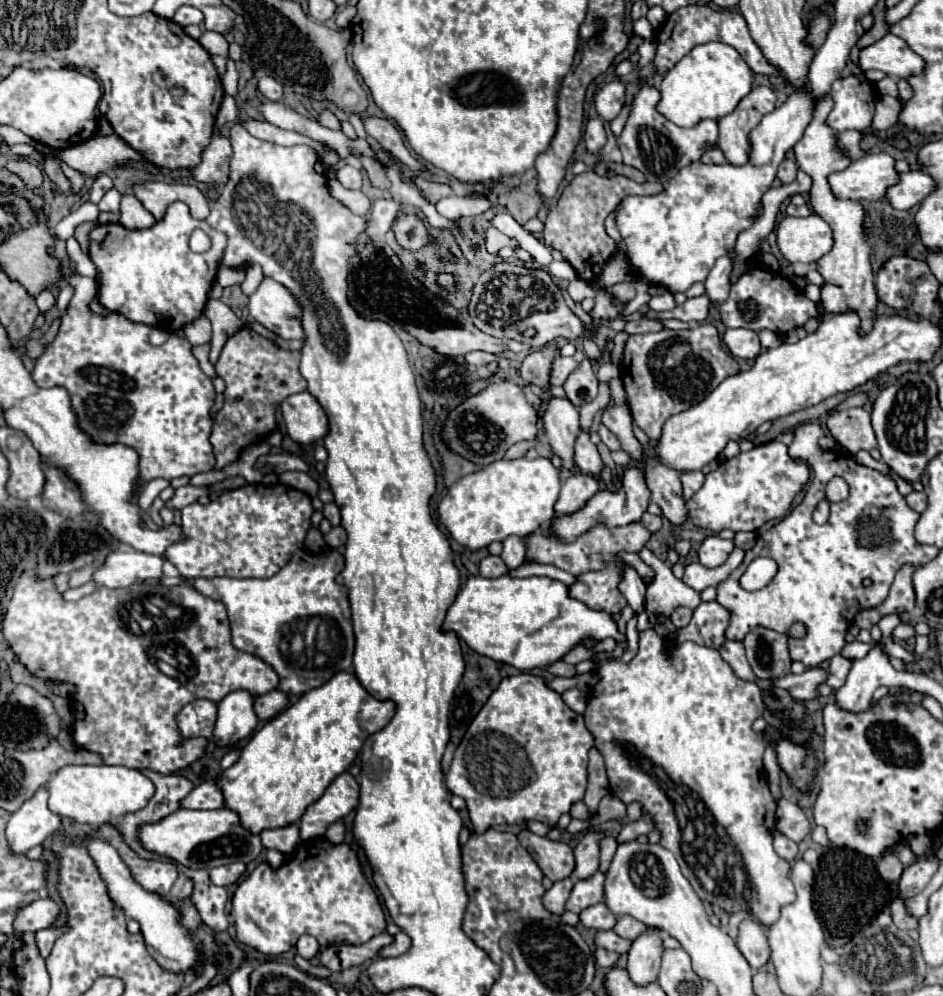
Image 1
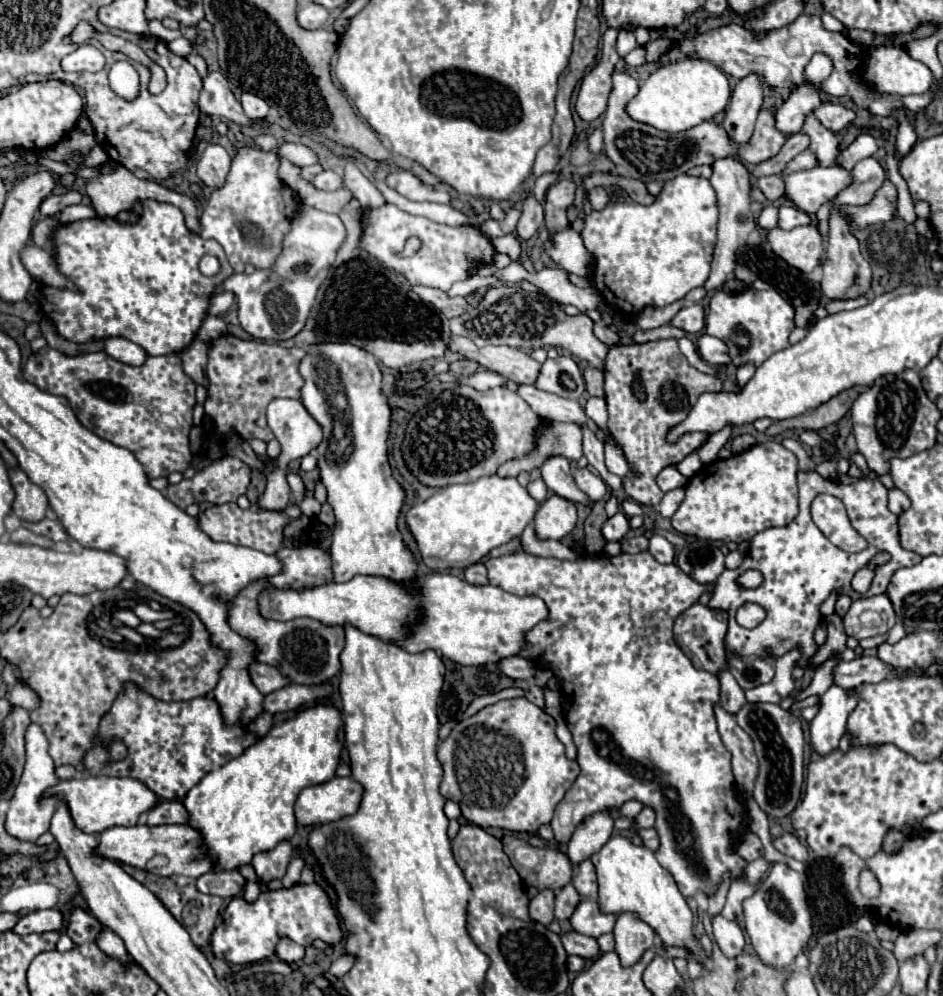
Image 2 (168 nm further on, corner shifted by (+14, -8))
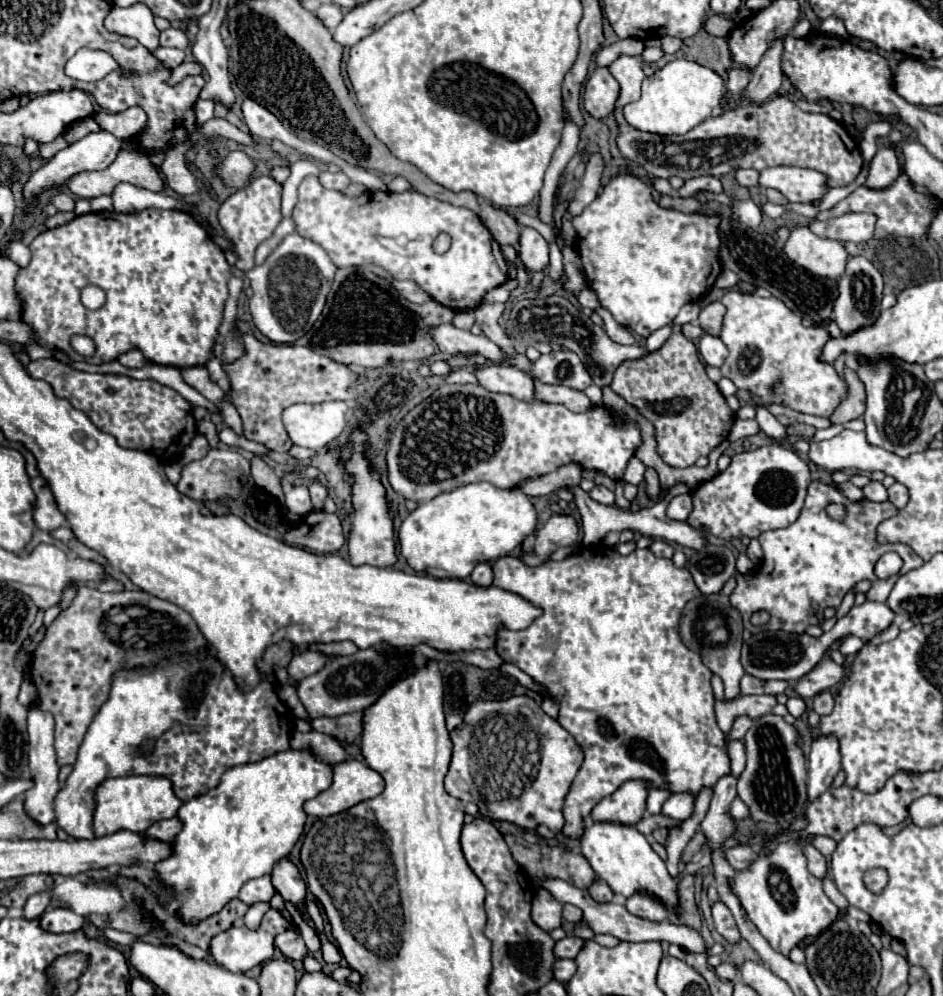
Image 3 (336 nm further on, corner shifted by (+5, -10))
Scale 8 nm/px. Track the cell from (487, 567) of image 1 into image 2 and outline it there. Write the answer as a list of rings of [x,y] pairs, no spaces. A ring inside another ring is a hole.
[[[484,562],[468,566],[464,570],[464,574],[466,574],[466,582],[468,584],[488,584],[488,570],[486,570]]]

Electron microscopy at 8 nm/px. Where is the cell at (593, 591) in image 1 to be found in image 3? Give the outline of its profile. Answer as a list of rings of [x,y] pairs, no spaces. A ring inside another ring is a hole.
[[[597,544],[597,546],[585,548],[577,554],[561,560],[561,562],[547,562],[547,564],[537,566],[537,568],[529,568],[529,566],[521,564],[521,560],[515,558],[515,556],[505,556],[505,558],[499,558],[493,564],[493,574],[495,574],[493,586],[501,586],[503,590],[509,590],[509,592],[525,598],[527,602],[531,602],[533,606],[543,610],[541,618],[537,618],[525,630],[509,630],[509,628],[501,626],[497,630],[497,644],[495,644],[497,654],[503,658],[503,662],[511,662],[511,664],[519,666],[525,674],[529,674],[535,680],[535,684],[539,684],[547,690],[547,694],[559,704],[557,722],[575,738],[575,742],[585,752],[585,760],[583,760],[583,764],[581,764],[581,768],[579,768],[579,772],[577,772],[577,776],[571,784],[571,790],[565,798],[565,804],[563,804],[563,816],[565,816],[563,834],[565,836],[569,836],[569,838],[581,836],[581,820],[585,820],[585,816],[591,814],[593,806],[601,798],[613,794],[629,778],[645,778],[655,788],[669,788],[671,792],[699,794],[699,790],[703,786],[713,786],[725,772],[731,772],[729,756],[725,752],[725,734],[717,728],[717,722],[715,722],[713,690],[711,690],[711,684],[709,684],[711,670],[705,668],[705,664],[701,662],[701,656],[697,656],[697,652],[691,652],[689,648],[685,648],[685,644],[679,638],[679,618],[681,618],[681,612],[683,612],[685,604],[689,600],[701,596],[701,592],[695,586],[695,582],[693,582],[687,568],[677,568],[671,560],[657,558],[649,548],[635,550],[629,556],[621,556],[615,548]]]

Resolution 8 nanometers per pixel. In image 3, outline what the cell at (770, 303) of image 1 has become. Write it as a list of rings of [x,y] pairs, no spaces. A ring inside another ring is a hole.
[[[731,290],[721,298],[721,302],[727,306],[721,340],[729,348],[729,356],[721,366],[721,374],[729,378],[737,386],[737,390],[747,390],[759,396],[765,404],[779,404],[803,414],[829,418],[849,394],[845,378],[837,374],[831,362],[821,360],[821,350],[829,340],[829,332],[823,326],[801,326],[801,318],[773,296],[759,298],[757,294]]]

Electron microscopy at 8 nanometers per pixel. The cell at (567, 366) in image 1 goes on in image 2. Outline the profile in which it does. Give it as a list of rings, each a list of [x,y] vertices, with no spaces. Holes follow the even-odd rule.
[[[452,336],[452,352],[462,354],[464,358],[476,360],[486,370],[498,372],[506,380],[516,384],[534,384],[542,364],[536,362],[528,352],[510,348],[510,346],[474,346],[472,340],[462,336]]]

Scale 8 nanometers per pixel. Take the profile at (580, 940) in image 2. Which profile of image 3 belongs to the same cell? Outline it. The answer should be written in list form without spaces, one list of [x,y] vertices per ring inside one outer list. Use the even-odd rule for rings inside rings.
[[[567,936],[567,938],[563,938],[563,940],[559,940],[557,944],[555,944],[555,948],[553,948],[553,954],[557,956],[557,958],[575,958],[577,956],[577,952],[583,948],[583,940],[577,940],[575,936]]]

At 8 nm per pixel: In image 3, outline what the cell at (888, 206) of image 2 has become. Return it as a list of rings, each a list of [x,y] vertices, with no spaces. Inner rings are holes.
[[[849,212],[839,218],[829,218],[823,222],[813,220],[809,224],[809,230],[821,238],[827,240],[839,240],[839,242],[867,242],[873,238],[875,228],[875,216],[873,214],[857,214]]]

